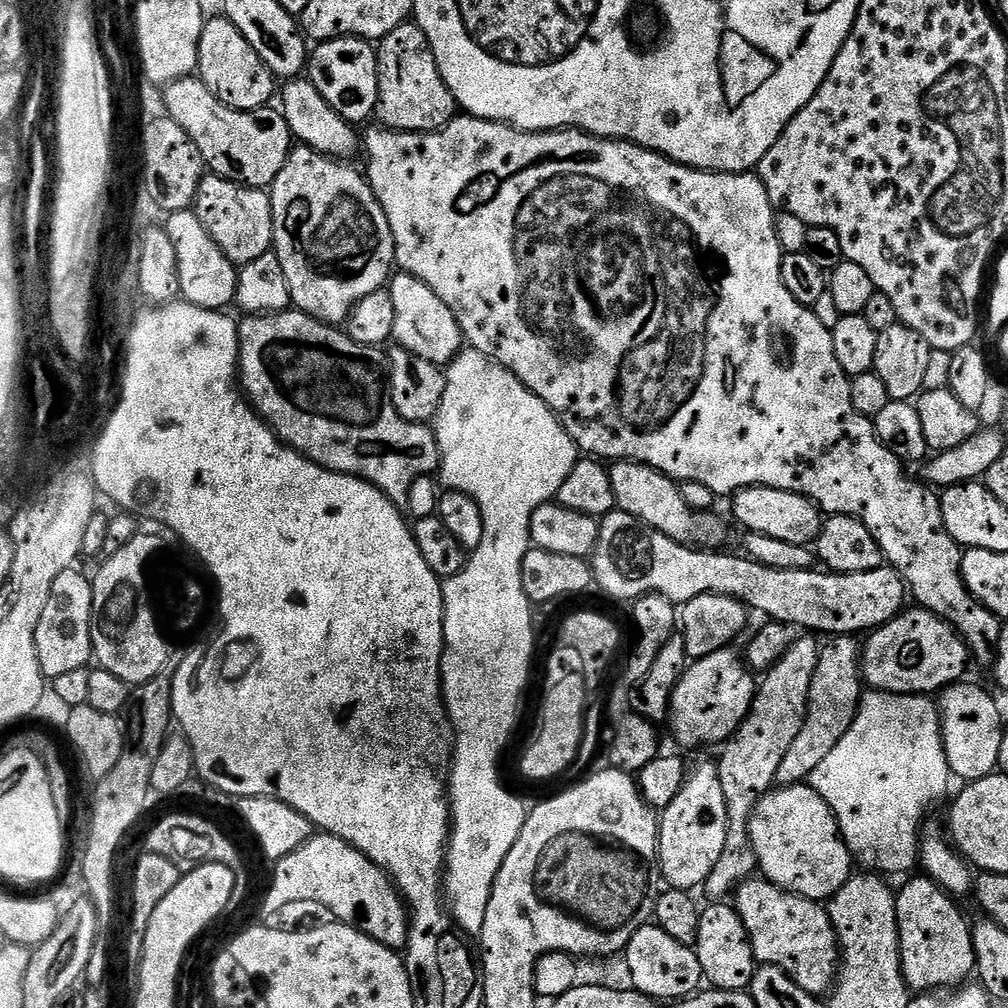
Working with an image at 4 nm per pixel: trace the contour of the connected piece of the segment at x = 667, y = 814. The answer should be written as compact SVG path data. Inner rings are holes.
M715 763L700 764L696 772L689 771L685 775L678 798L659 813L658 823L658 859L663 883L672 890L699 889L706 878L710 878L710 870L714 870L718 858L722 858L722 850L726 850L726 798L722 794L722 782Z

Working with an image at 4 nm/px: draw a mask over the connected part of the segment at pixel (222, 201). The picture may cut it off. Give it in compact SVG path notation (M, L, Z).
M206 174L198 186L194 211L198 222L214 238L218 250L230 258L230 262L243 266L273 251L272 197L263 188L247 188L215 174Z

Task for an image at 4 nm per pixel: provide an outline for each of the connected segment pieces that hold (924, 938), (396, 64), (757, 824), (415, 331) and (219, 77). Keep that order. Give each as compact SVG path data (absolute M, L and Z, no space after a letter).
M923 874L917 876L917 880L910 881L896 896L896 925L900 931L900 971L903 972L909 989L920 994L963 985L976 970L969 921L964 921L964 916L956 905L959 903L943 888Z
M405 22L390 30L390 34L379 41L376 61L378 102L374 116L383 127L399 132L439 132L458 115L454 94L450 94L446 82L442 82L430 42L426 42L426 34L422 34L416 23Z
M807 783L776 786L762 796L752 812L748 833L763 879L808 900L831 900L854 874L852 852L840 836L830 806Z
M393 275L386 289L394 306L391 339L399 347L410 350L410 354L426 358L426 362L441 366L451 364L460 355L465 338L460 333L450 306L446 306L446 302L442 302L442 298L438 298L438 294L434 294L434 290L426 286L426 282L413 276Z
M208 18L204 22L196 63L199 80L208 87L210 94L214 94L214 98L218 98L218 102L234 110L253 112L265 107L271 101L268 99L277 95L277 77L273 76L266 62L258 58L254 46L250 46L250 42L242 38L242 30L238 30L238 26L234 26L234 22L226 18L219 19Z

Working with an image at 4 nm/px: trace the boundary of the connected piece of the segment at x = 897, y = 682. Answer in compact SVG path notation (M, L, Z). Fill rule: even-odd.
M919 606L913 609L913 612L901 611L863 641L860 671L869 689L907 696L936 694L949 684L957 683L970 665L967 644L946 621Z

